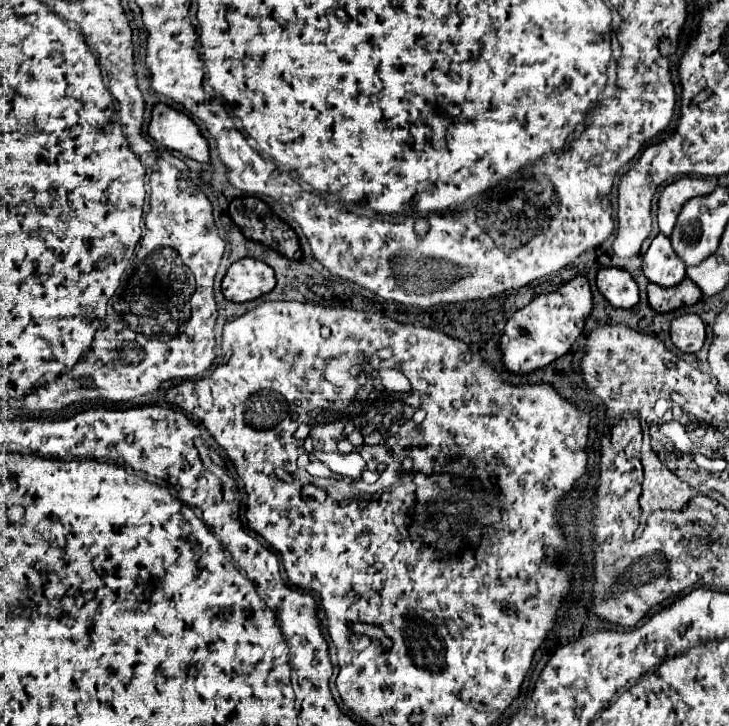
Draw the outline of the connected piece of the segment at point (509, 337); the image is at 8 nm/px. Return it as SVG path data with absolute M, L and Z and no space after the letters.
M576 275L558 291L540 295L534 301L530 301L526 307L516 311L506 323L502 335L504 367L512 373L530 373L566 355L572 343L580 337L584 323L592 313L592 307L594 301L586 275Z

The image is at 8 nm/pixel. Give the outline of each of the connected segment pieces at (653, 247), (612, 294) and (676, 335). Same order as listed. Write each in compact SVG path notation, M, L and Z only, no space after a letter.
M658 233L652 239L648 251L644 253L642 269L652 283L662 287L674 287L686 277L686 265L672 251L672 243L664 233Z
M602 269L598 271L596 285L602 291L602 295L620 309L632 309L640 301L640 291L636 281L630 277L624 269Z
M680 315L670 325L670 337L682 353L696 353L706 339L704 323L698 315Z

